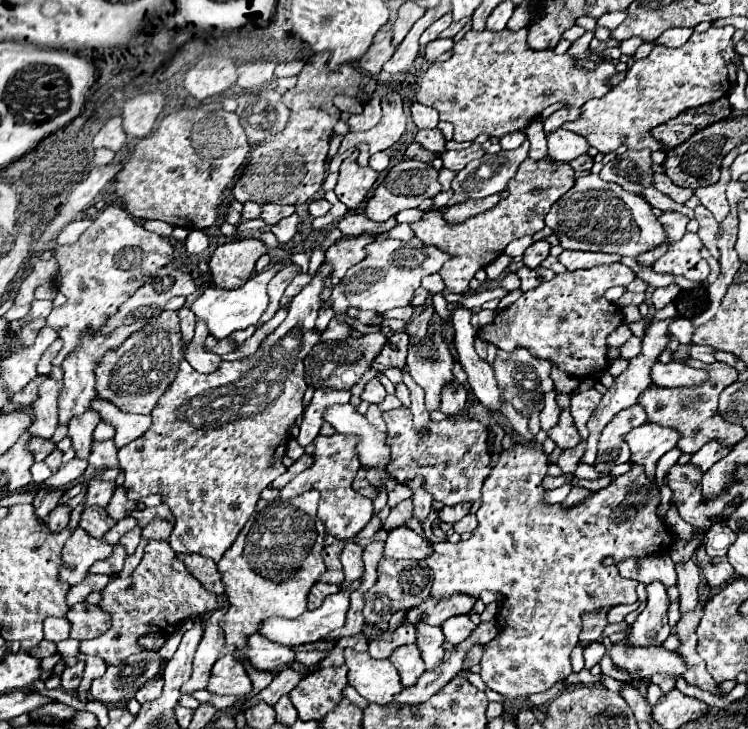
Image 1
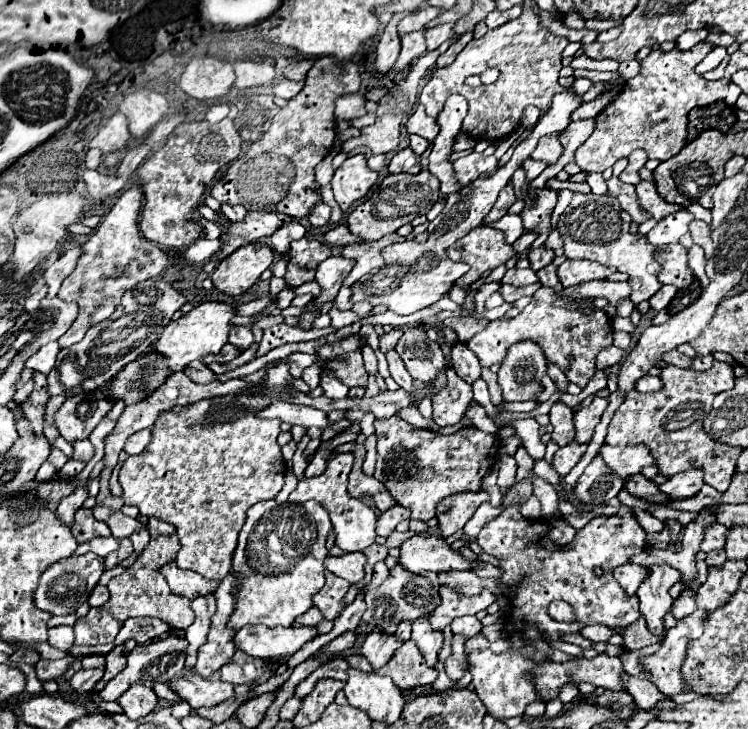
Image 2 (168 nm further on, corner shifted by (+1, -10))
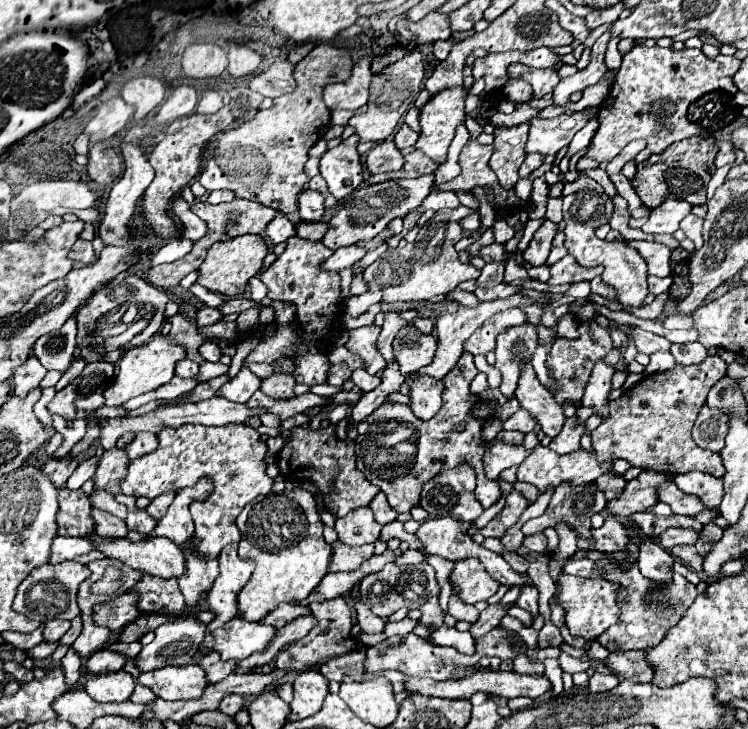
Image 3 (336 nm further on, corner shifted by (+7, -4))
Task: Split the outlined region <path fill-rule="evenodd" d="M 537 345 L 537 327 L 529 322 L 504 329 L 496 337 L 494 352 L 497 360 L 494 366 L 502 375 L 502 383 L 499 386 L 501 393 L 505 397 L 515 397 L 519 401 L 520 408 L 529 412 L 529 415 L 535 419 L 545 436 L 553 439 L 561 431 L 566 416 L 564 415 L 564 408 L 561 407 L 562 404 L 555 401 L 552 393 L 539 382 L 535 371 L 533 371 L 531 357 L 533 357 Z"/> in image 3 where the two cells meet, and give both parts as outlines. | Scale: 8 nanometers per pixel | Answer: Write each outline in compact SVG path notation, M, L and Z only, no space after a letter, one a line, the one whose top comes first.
M529 322L509 327L497 334L495 368L502 375L499 390L505 397L514 397L522 364L531 362L538 345L537 327Z
M531 362L524 363L520 367L520 377L514 397L519 401L520 408L525 409L535 419L546 437L551 439L557 437L566 420L564 408L539 382Z

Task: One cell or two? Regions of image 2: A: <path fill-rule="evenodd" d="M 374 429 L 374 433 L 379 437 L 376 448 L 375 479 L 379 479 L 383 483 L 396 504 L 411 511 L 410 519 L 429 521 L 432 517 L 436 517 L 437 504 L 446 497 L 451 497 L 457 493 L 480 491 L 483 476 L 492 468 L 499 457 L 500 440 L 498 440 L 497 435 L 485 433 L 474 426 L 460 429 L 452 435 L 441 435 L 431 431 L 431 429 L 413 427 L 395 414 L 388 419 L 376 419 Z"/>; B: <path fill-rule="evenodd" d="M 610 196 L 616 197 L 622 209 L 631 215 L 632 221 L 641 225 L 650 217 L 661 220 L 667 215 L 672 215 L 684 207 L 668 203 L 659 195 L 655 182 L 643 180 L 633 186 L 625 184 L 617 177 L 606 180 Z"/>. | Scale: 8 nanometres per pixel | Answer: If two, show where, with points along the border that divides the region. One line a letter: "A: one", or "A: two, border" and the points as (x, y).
A: one
B: two, border (636, 186), (635, 197), (639, 205), (651, 216)

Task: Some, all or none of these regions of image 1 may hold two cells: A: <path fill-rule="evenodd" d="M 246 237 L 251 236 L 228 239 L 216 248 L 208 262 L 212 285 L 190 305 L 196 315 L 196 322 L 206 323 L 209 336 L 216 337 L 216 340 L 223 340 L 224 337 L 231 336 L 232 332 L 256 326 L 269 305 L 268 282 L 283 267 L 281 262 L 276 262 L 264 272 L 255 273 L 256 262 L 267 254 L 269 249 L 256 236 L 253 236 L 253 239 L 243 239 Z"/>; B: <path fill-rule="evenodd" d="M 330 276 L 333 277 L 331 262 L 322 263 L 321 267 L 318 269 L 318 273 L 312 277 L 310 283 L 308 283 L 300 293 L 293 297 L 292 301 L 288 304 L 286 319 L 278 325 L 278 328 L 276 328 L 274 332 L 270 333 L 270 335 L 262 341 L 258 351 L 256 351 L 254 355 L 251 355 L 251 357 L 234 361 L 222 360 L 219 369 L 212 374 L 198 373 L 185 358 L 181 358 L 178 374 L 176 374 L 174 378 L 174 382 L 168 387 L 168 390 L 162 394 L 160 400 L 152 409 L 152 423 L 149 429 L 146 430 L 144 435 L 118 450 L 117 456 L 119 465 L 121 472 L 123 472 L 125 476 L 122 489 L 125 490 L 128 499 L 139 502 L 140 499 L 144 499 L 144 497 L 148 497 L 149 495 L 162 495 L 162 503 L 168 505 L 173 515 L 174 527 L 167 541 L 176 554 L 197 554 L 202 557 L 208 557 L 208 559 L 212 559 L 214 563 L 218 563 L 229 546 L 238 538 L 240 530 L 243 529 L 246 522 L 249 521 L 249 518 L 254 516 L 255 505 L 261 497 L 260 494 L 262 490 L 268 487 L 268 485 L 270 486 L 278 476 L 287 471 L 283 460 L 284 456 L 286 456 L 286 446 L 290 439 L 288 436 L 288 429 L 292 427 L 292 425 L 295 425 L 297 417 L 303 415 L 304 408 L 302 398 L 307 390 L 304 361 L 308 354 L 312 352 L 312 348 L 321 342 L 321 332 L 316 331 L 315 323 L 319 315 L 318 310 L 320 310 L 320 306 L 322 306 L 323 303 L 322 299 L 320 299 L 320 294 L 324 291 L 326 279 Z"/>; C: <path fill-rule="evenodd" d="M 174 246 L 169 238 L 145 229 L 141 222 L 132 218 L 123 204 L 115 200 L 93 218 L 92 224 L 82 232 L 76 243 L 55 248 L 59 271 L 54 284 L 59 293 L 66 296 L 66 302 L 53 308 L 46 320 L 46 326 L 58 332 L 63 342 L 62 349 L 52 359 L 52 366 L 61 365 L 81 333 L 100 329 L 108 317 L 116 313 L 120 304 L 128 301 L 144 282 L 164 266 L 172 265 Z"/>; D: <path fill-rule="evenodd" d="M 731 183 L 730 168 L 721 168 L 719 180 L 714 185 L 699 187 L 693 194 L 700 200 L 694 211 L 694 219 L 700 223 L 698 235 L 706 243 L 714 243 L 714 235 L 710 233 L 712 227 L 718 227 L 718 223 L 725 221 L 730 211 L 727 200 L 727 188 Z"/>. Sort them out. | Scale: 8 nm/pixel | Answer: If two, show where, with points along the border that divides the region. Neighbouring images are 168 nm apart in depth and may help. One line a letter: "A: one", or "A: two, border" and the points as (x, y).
A: two, border (255, 273), (236, 288), (224, 289), (220, 286), (212, 285)
B: one
C: one
D: two, border (700, 204), (710, 213), (718, 222)

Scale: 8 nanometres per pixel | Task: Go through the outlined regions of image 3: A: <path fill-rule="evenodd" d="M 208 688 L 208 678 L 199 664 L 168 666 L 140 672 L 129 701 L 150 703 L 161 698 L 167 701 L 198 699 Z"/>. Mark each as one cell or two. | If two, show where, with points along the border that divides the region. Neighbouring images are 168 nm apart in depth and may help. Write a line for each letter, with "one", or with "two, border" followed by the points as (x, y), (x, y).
A: two, border (136, 684), (146, 686), (158, 697)

